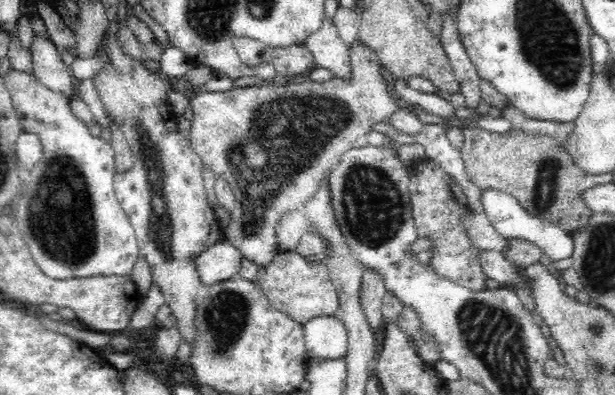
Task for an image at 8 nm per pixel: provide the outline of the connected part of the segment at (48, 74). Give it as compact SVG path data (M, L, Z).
M35 34L33 46L31 46L31 58L33 58L33 70L39 84L47 86L53 92L63 92L65 96L73 96L73 78L75 74L71 68L67 68L61 60L61 50L57 50L57 44L51 40L43 40Z

